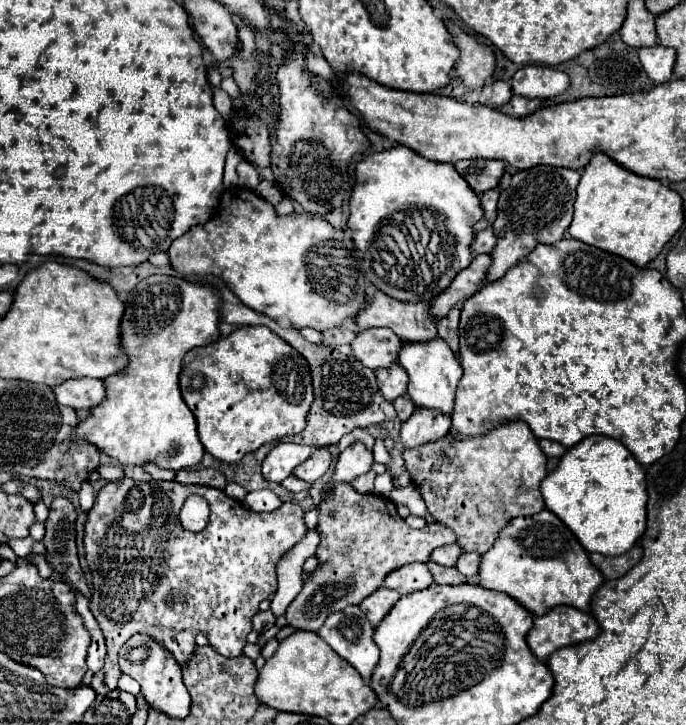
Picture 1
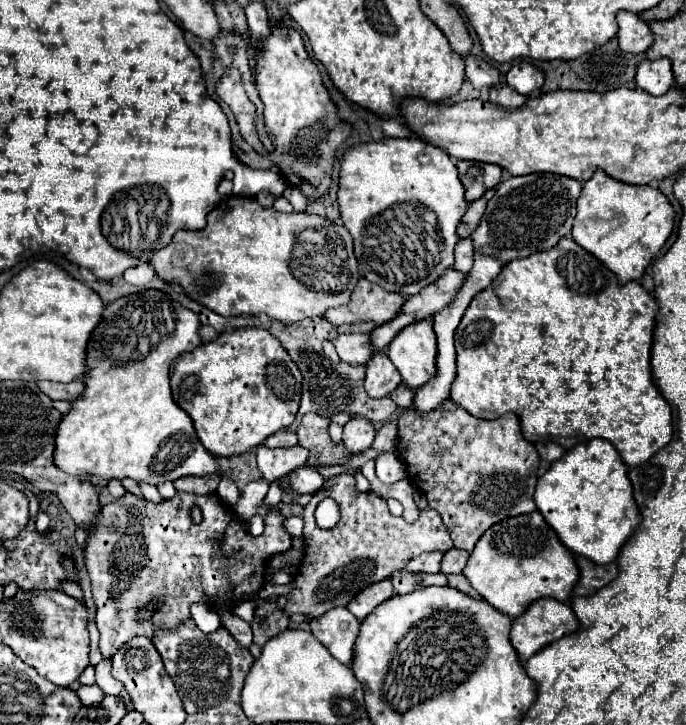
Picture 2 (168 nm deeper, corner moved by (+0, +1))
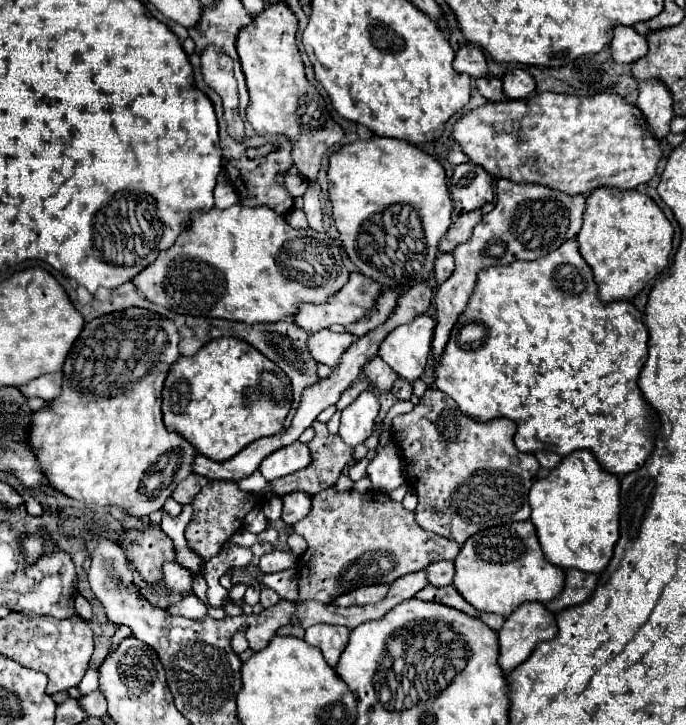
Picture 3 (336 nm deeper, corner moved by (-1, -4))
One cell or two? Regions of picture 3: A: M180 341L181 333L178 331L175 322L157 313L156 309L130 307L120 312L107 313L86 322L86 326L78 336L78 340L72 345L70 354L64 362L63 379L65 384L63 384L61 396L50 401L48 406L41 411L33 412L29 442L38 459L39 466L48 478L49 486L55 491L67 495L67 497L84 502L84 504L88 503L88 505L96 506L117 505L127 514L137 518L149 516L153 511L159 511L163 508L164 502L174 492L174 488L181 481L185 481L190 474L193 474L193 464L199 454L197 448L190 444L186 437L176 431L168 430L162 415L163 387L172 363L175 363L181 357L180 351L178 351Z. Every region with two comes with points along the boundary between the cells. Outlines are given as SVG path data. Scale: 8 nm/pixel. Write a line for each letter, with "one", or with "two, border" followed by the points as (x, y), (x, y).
A: one

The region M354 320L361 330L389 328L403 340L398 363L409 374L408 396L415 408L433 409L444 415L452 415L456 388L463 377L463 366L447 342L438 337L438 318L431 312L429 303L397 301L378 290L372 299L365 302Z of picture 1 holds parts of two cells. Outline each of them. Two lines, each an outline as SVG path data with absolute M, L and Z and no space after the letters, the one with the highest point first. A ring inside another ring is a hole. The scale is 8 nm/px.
M379 290L372 299L365 302L364 308L361 308L354 320L361 330L372 328L392 329L403 342L408 343L434 341L438 336L438 318L431 312L429 303L397 301L397 299L393 299L393 297L389 297Z
M438 336L434 341L425 343L404 342L398 355L398 363L409 374L408 396L415 408L433 409L444 415L452 415L456 388L464 371L460 360L449 348L447 342Z

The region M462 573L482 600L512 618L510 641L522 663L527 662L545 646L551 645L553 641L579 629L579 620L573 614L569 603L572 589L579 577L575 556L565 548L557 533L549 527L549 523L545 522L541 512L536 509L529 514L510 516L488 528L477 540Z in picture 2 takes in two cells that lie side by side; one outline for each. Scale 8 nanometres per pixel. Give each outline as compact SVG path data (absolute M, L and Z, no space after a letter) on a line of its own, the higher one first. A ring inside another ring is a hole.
M536 509L529 514L510 516L488 528L477 540L462 573L482 600L512 619L521 616L538 598L569 602L579 577L574 554L565 548Z
M538 598L535 603L529 605L527 610L512 619L511 633L509 633L511 645L517 653L520 662L524 663L531 658L531 656L539 653L545 646L551 645L553 641L563 638L568 634L575 633L579 629L579 620L573 614L569 602L559 602L555 598Z

